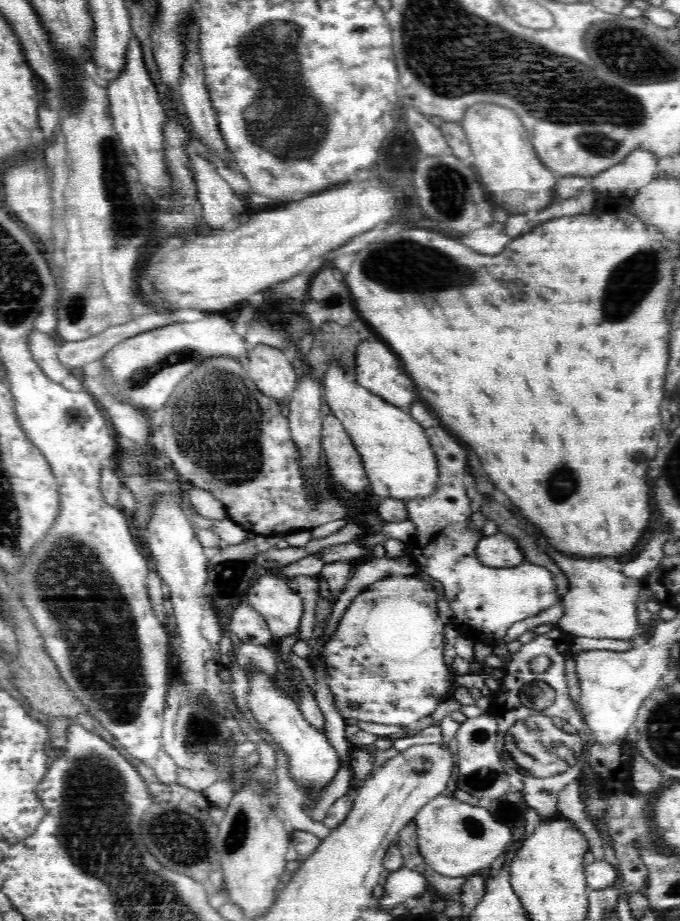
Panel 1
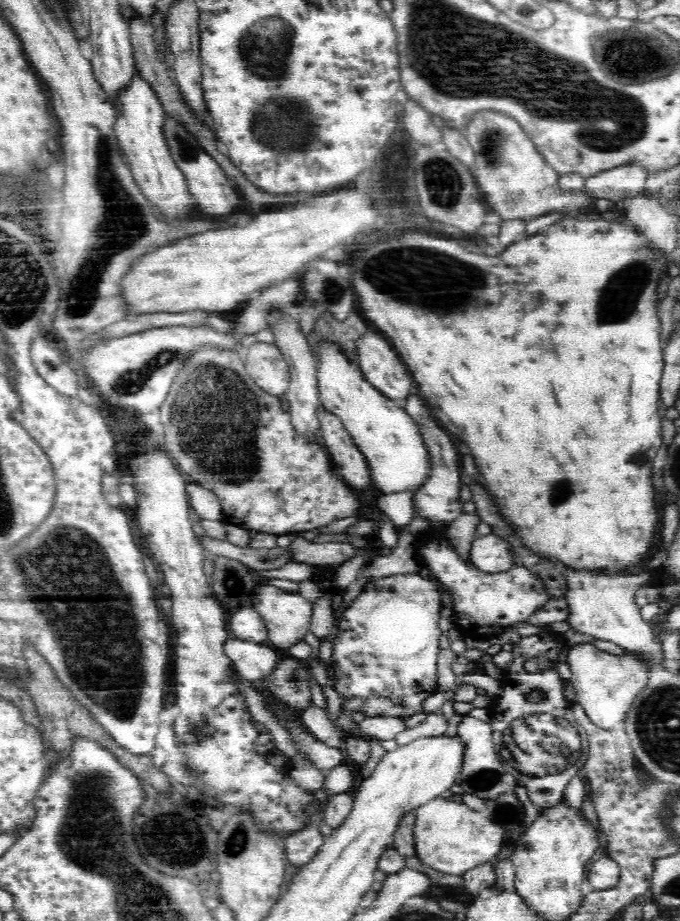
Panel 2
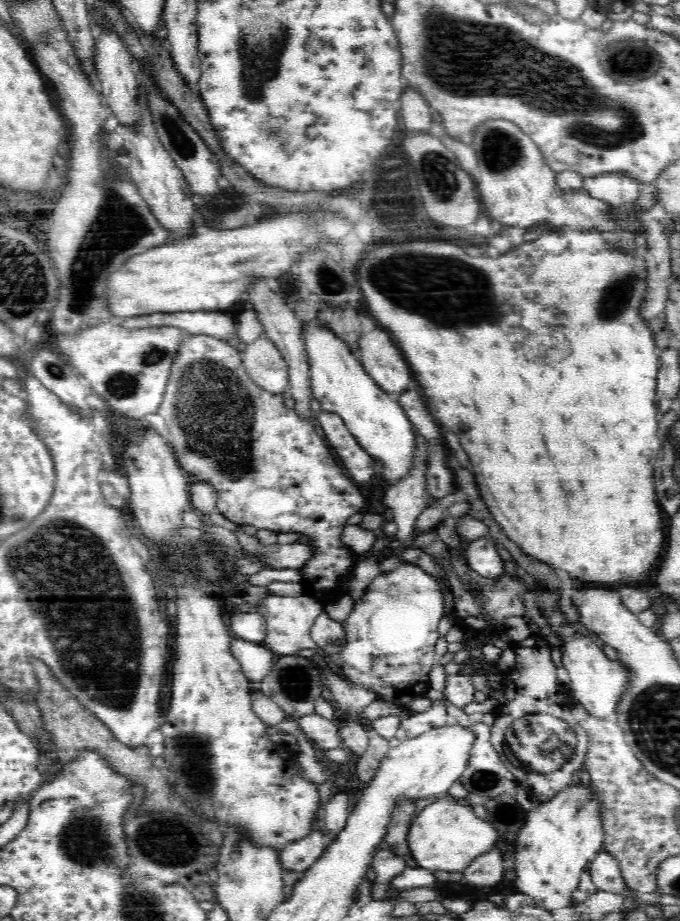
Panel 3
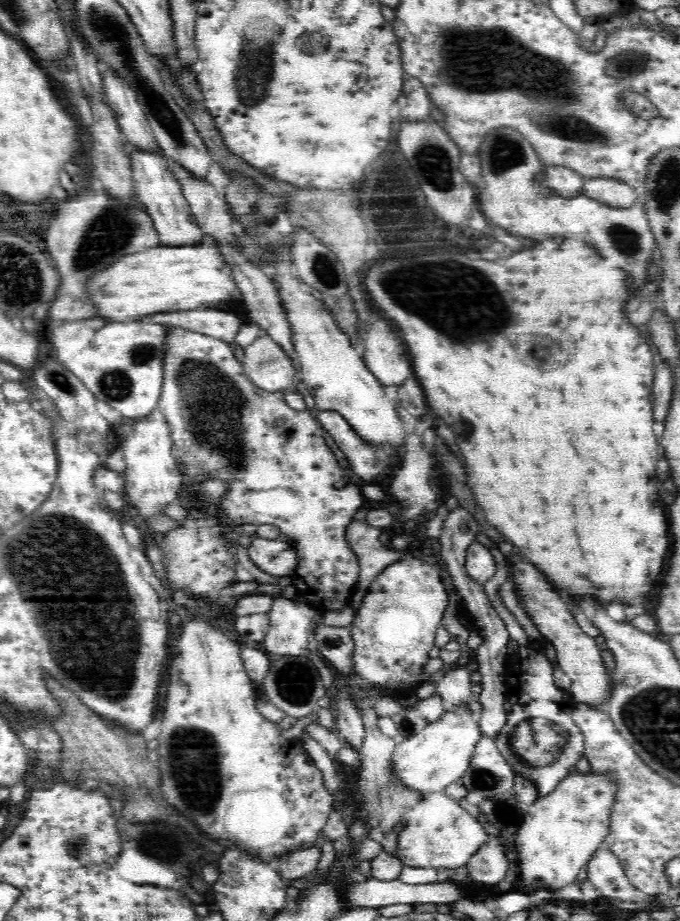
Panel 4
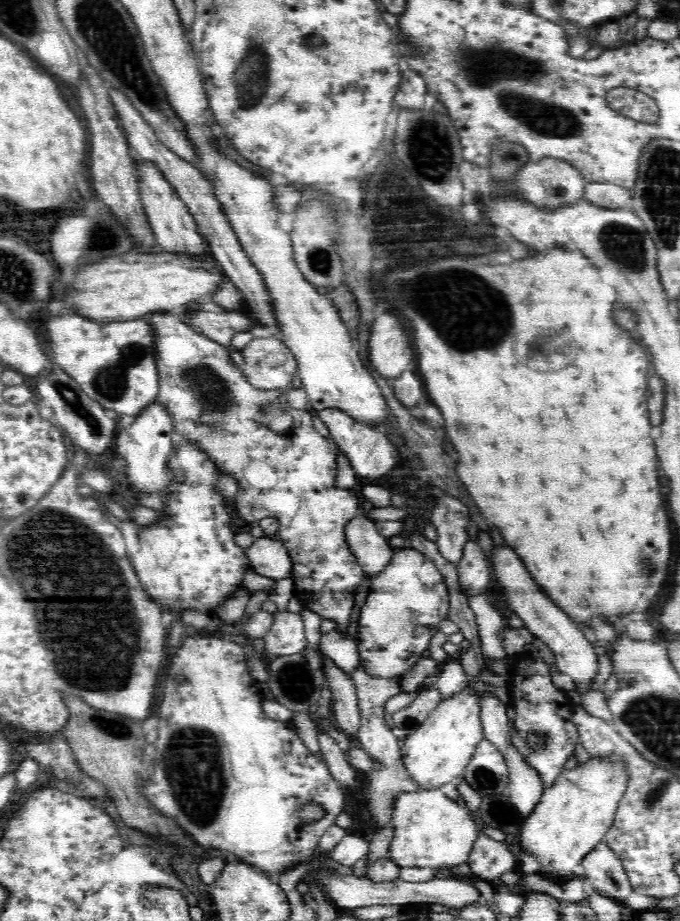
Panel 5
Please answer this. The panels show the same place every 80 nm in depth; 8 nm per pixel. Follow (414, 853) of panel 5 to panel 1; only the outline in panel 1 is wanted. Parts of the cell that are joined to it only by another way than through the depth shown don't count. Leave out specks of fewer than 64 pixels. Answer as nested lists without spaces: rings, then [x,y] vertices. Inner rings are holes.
[[[450,793],[440,794],[432,801],[427,802],[418,810],[413,820],[417,827],[418,850],[426,864],[448,878],[468,875],[480,871],[480,868],[492,866],[494,860],[506,852],[505,848],[513,838],[509,827],[502,822],[497,822],[488,808],[460,802]]]

